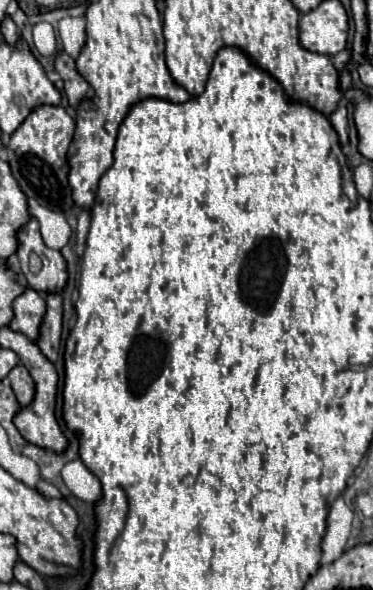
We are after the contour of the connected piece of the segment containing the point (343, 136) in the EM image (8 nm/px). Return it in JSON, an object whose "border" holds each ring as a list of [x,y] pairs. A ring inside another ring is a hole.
{"border":[[[339,106],[331,116],[329,116],[331,126],[337,130],[339,136],[339,144],[345,146],[347,144],[347,110],[343,106]]]}

